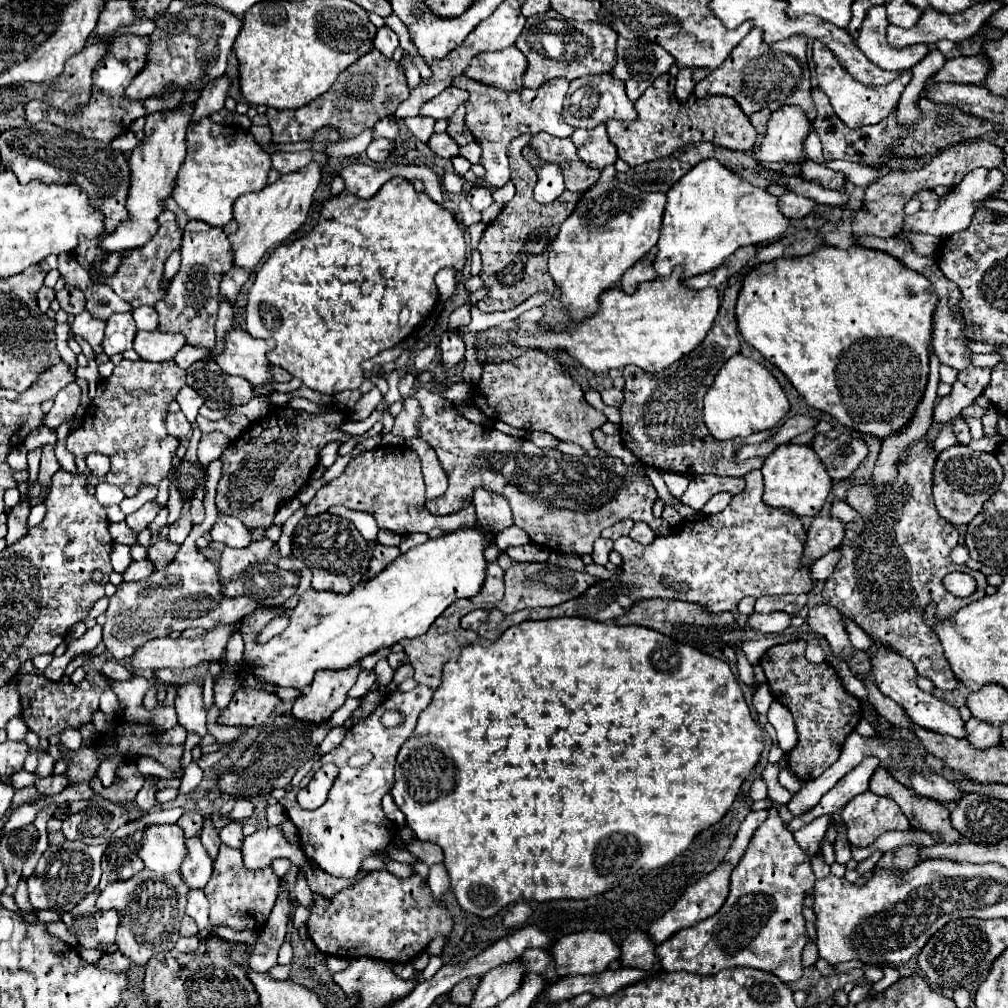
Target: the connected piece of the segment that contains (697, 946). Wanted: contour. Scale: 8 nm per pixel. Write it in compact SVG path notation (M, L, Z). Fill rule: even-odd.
M776 808L768 810L770 816L768 820L754 832L752 842L740 860L740 864L732 870L730 876L730 892L724 902L724 906L704 922L684 928L676 932L672 938L656 946L656 956L660 958L662 970L666 972L676 972L676 970L686 970L686 972L696 972L696 974L716 974L724 968L736 968L736 966L746 966L746 968L756 968L770 972L778 976L782 982L796 982L802 976L802 948L808 942L806 934L806 920L802 916L802 900L804 892L808 892L816 876L810 868L810 858L800 850L800 846L794 842L792 832L784 828L784 822L778 814Z

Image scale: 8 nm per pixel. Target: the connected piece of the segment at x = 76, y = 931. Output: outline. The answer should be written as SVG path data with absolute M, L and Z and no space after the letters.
M82 900L68 914L62 914L62 922L70 928L70 932L78 938L82 946L106 948L108 944L114 942L114 934L118 928L118 912L116 910L86 912L86 900Z

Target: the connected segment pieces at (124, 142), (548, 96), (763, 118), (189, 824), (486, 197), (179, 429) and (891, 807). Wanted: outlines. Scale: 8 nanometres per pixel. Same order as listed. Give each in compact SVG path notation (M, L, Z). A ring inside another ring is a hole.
M124 132L122 136L118 136L114 142L112 142L112 148L120 150L120 152L132 152L136 146L140 144L140 140L134 136L134 132Z
M464 74L454 80L454 86L468 90L470 100L466 102L466 122L472 130L476 142L482 146L482 166L486 168L484 180L494 186L502 188L510 180L510 162L508 162L508 148L510 142L522 134L538 134L548 130L550 136L556 138L570 138L572 128L564 124L562 118L562 100L568 90L566 80L550 80L544 88L538 90L516 90L516 92L496 92L496 88L486 88L484 84L476 84L476 80L468 80Z
M756 112L756 116L750 118L750 122L756 128L758 136L764 136L766 134L766 122L768 122L768 118L770 118L770 112Z
M184 812L178 820L178 826L184 828L184 834L186 838L192 838L192 836L198 836L200 830L202 830L202 816L198 812Z
M474 186L466 198L468 198L468 202L472 204L472 208L474 208L474 210L478 210L478 212L486 210L486 208L494 202L492 192L490 192L490 190L486 190L486 188L480 188L480 186Z
M176 412L176 414L166 416L166 428L174 438L182 440L182 438L186 438L190 434L192 426L188 424L188 420L186 420L186 416L182 412Z
M866 790L852 798L840 814L842 824L848 828L852 846L870 846L888 830L910 830L908 818L900 812L898 804L890 798L880 798Z

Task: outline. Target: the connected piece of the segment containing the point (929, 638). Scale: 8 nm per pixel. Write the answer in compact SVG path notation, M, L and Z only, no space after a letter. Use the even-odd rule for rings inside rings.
M922 438L908 450L906 458L902 458L898 462L898 466L896 466L898 476L890 484L886 484L878 490L872 490L872 480L868 480L862 486L850 486L848 488L846 502L858 512L858 518L854 522L844 524L844 540L840 544L842 556L840 556L838 564L834 566L832 576L824 582L822 602L828 604L828 606L834 606L842 616L850 618L868 636L872 636L874 640L878 640L880 644L884 644L892 652L908 658L916 666L916 672L920 676L930 678L938 690L954 690L958 680L956 680L948 660L944 658L942 644L940 644L936 632L924 622L924 610L926 610L928 604L934 604L936 616L940 620L950 618L952 614L956 614L966 604L980 600L984 596L986 576L982 572L970 570L968 566L958 566L950 560L950 552L958 544L958 530L952 524L948 524L938 514L938 510L934 506L932 482L934 482L934 462L936 462L936 458L938 458L938 452L934 450L934 442ZM956 570L968 572L970 576L976 578L978 588L972 596L954 598L952 594L946 592L942 578L950 572L956 572Z

